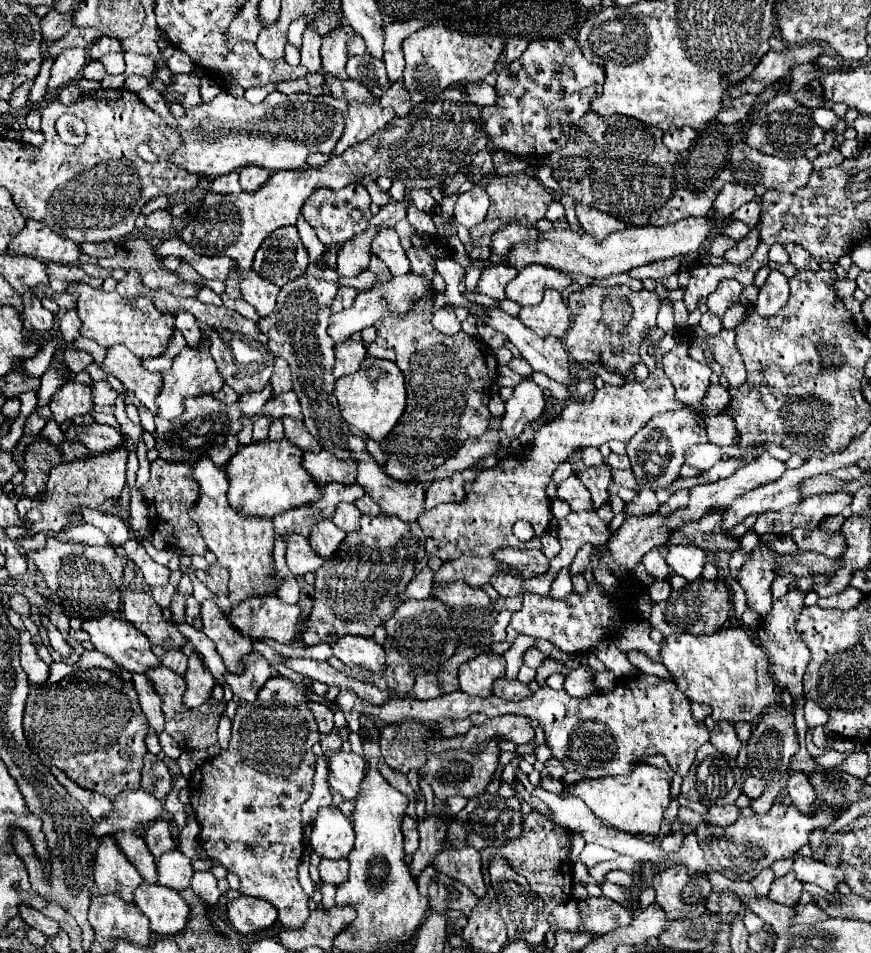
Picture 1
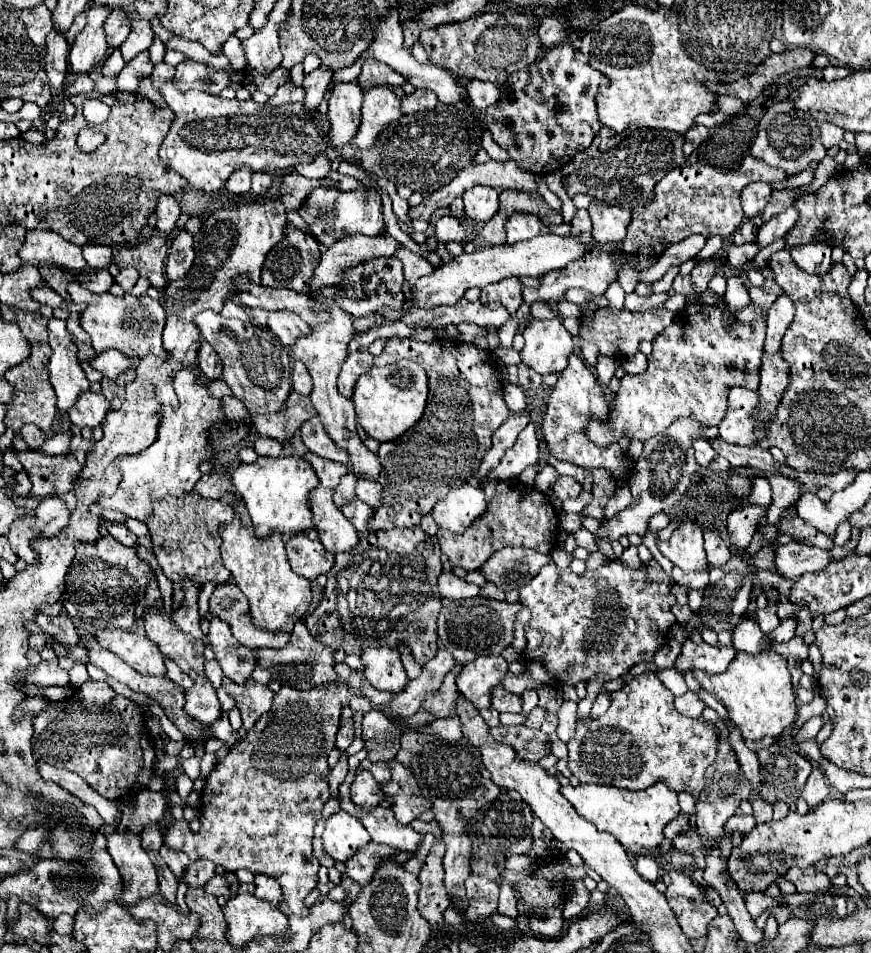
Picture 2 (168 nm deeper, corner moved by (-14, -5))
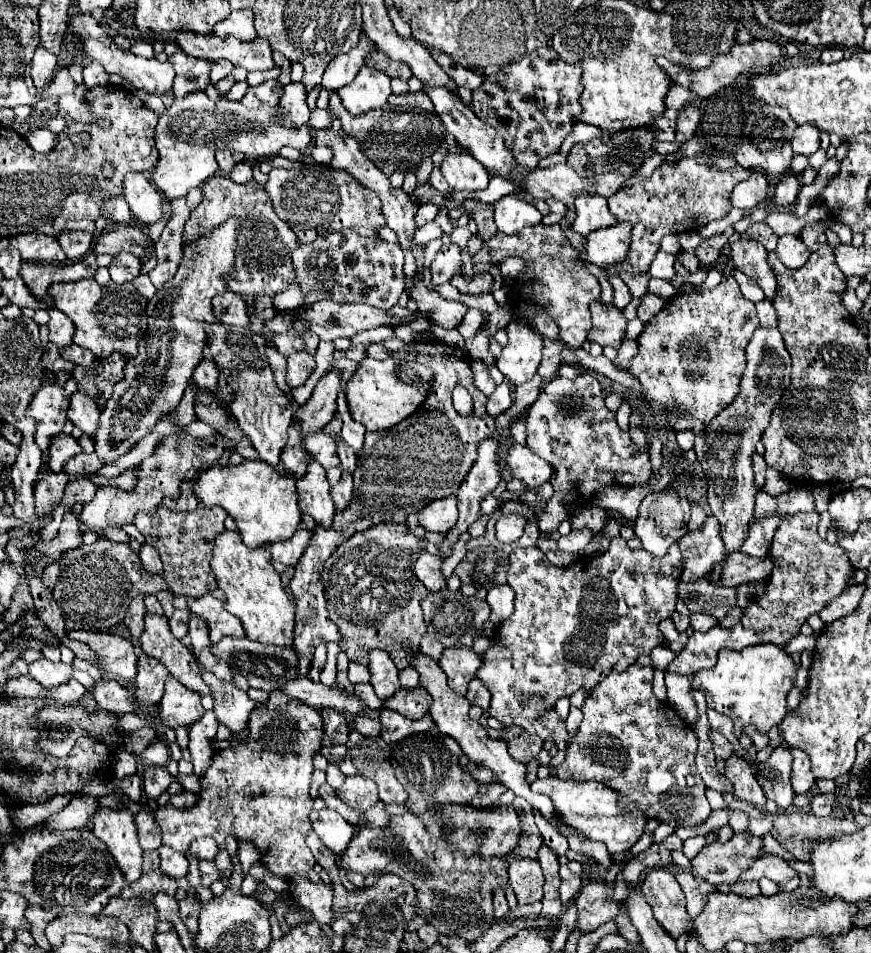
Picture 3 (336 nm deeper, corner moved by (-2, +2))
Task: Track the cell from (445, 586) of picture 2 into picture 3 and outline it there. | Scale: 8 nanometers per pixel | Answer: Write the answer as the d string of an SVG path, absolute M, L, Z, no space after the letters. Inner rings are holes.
M422 550L418 554L418 560L414 564L414 574L418 576L418 580L430 590L430 592L438 592L442 588L446 588L446 580L440 574L440 556L430 554L428 550Z

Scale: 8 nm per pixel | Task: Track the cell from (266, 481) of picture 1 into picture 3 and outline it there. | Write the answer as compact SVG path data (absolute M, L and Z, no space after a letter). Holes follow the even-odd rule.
M244 460L238 466L214 466L198 476L192 492L200 504L224 508L238 524L242 542L248 548L268 546L292 538L302 520L298 510L296 480L288 474L272 470L272 466L260 460Z

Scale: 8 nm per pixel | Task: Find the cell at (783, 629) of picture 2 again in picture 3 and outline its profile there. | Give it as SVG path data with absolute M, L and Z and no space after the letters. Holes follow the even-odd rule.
M816 512L784 516L778 522L768 552L774 560L774 568L772 574L764 580L764 594L750 598L746 608L742 608L740 622L732 628L714 626L708 632L694 632L688 638L686 648L676 654L676 660L668 666L668 670L692 678L698 670L708 670L716 666L718 652L724 648L744 650L748 646L766 642L786 646L790 638L800 634L800 626L808 620L808 616L818 614L824 604L840 596L842 590L848 586L846 582L852 574L852 566L838 544L828 544L824 538L820 538L819 521L820 514Z

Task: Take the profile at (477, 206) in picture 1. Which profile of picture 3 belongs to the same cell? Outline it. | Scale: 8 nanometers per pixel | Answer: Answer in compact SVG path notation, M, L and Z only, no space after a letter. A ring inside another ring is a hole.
M468 150L448 154L442 160L440 170L454 190L482 190L490 180L490 172L480 166L480 162L476 162L476 158L468 154Z

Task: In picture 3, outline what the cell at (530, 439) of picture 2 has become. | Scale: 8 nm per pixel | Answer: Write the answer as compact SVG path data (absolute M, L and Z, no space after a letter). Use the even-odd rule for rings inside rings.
M496 438L480 442L478 458L476 458L472 470L466 474L464 482L460 484L458 492L456 492L460 518L458 518L456 526L438 544L440 558L448 558L452 554L452 548L458 542L460 534L466 532L468 526L482 516L480 514L482 500L498 486L500 468L496 464L496 452L498 452L498 440Z

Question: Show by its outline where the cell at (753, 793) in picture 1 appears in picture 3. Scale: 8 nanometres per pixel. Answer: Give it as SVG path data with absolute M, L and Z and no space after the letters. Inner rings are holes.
M734 810L734 812L730 814L728 826L732 828L734 834L744 832L744 830L746 830L746 824L748 824L748 814L744 814L744 812L740 812L740 810Z

